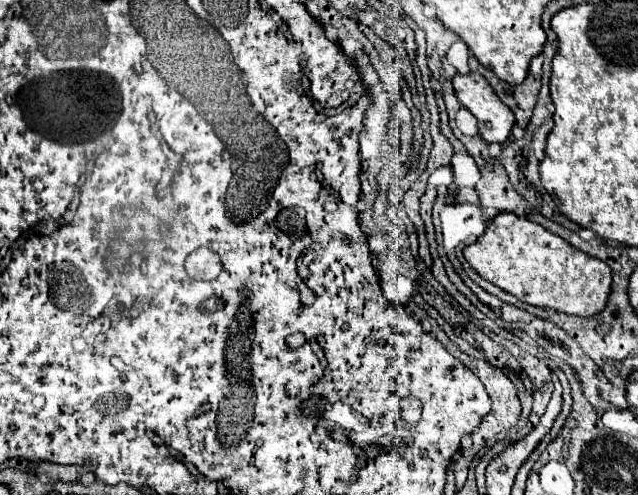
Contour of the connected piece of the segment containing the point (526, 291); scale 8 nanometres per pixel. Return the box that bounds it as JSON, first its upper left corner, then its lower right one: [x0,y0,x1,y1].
[464,213,612,317]

